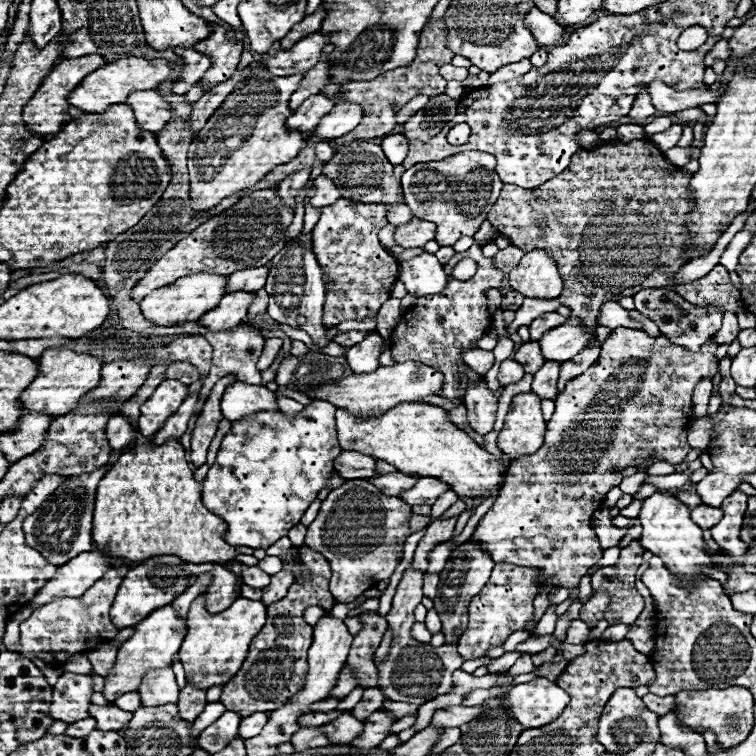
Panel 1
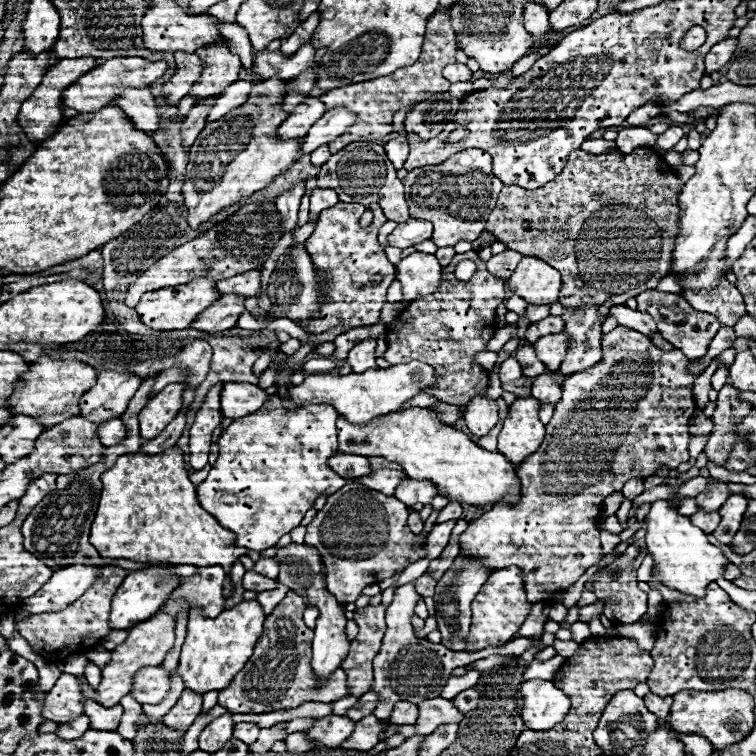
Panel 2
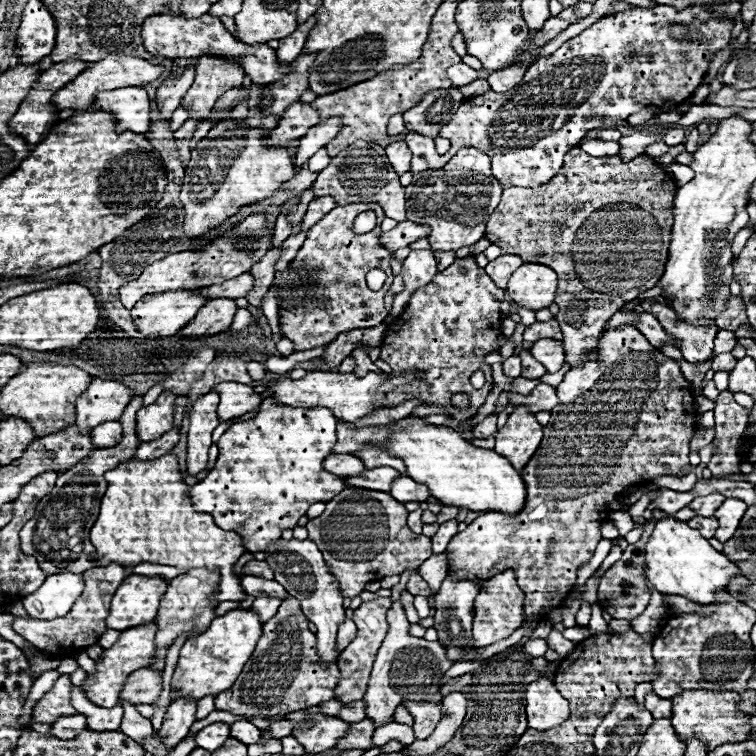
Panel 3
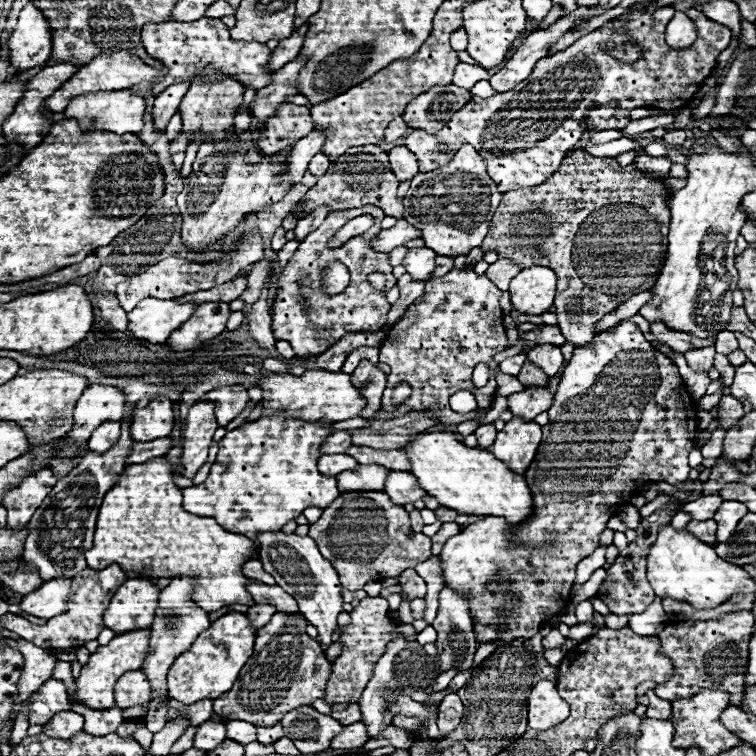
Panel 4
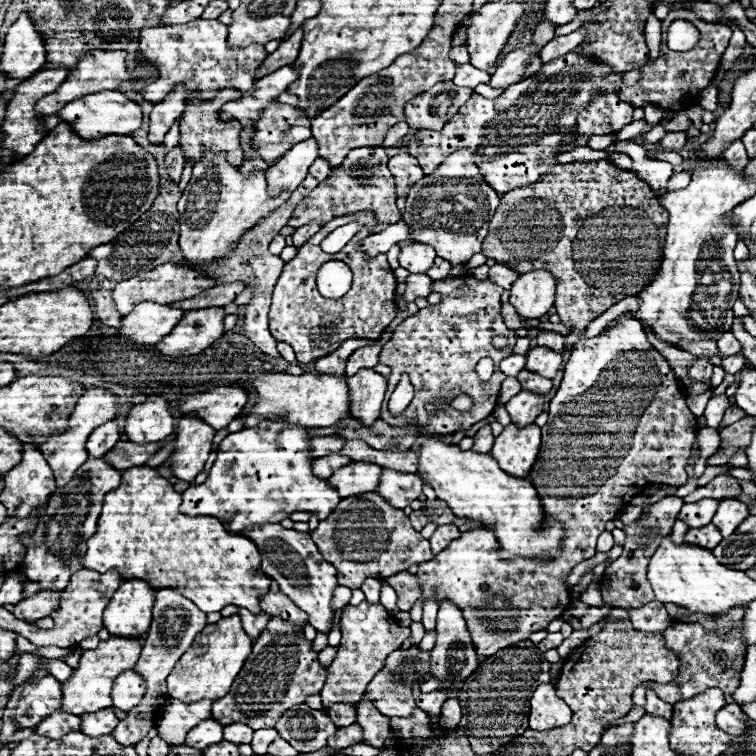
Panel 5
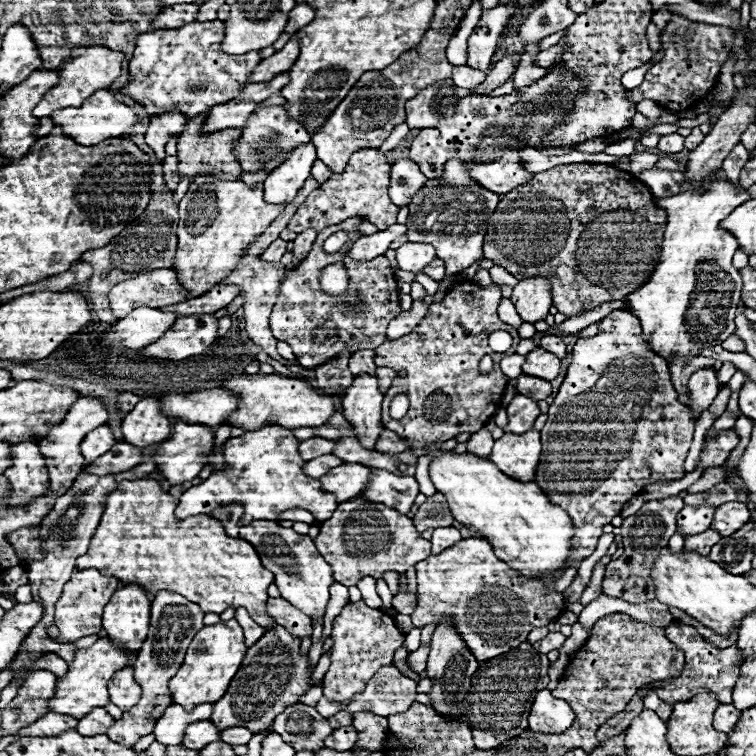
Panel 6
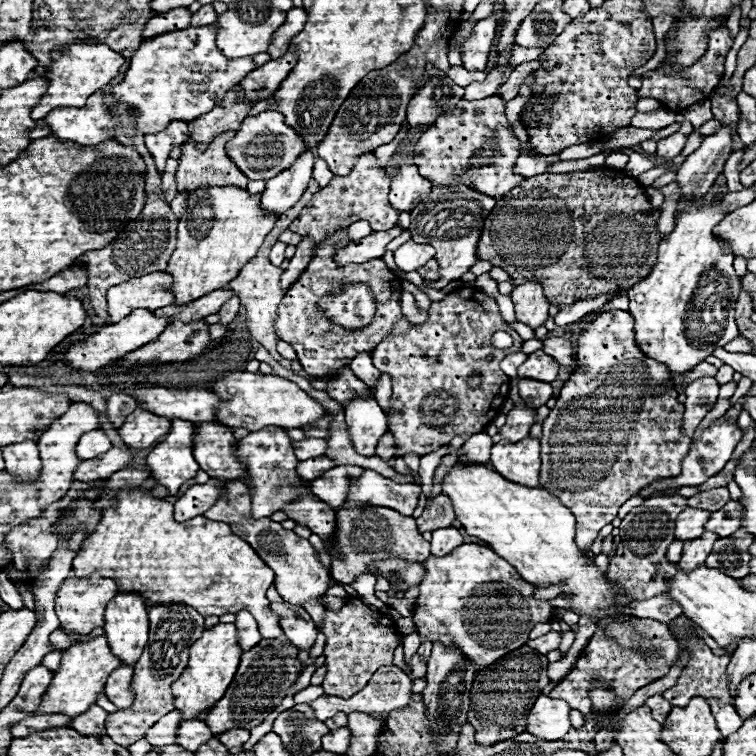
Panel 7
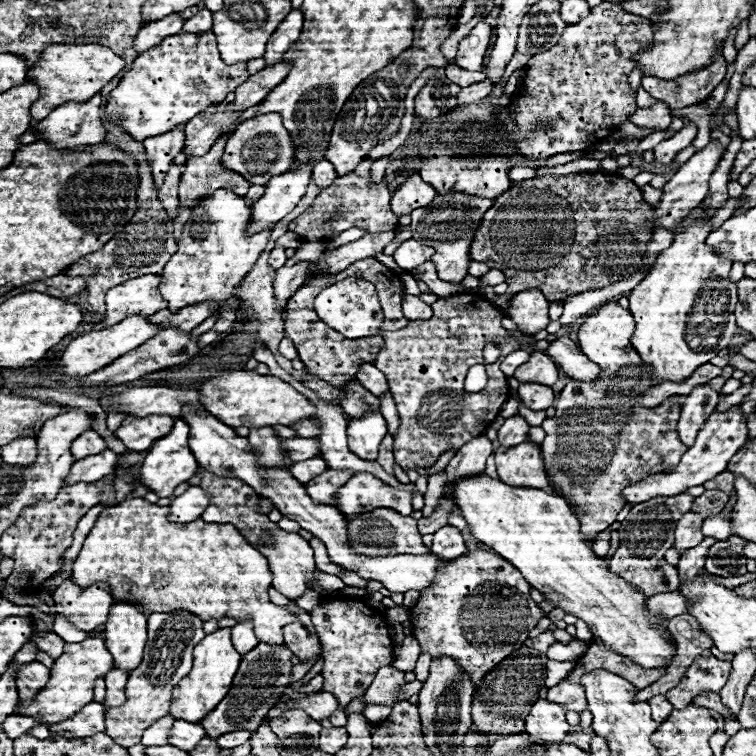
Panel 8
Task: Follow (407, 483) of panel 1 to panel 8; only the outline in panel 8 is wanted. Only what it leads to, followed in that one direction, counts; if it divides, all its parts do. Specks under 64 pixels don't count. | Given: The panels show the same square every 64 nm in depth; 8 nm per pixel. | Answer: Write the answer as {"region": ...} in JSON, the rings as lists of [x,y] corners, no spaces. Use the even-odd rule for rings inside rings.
{"region":[[[326,470],[324,474],[318,474],[316,478],[312,478],[312,482],[306,482],[306,484],[302,484],[302,486],[306,486],[306,494],[308,494],[314,502],[336,504],[336,490],[338,490],[340,486],[344,486],[344,482],[348,482],[350,476],[352,476],[352,472]]]}

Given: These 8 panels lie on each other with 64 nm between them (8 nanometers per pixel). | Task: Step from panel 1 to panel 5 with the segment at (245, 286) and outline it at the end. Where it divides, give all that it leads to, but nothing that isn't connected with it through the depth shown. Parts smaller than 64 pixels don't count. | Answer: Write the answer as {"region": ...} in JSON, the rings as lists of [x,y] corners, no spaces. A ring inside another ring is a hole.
{"region":[[[240,282],[218,284],[212,290],[204,290],[204,294],[198,294],[198,296],[182,300],[182,302],[174,302],[172,306],[176,306],[178,310],[184,310],[184,312],[192,312],[192,310],[208,308],[208,306],[226,306],[226,304],[234,302],[234,298],[242,290],[244,290],[244,284],[240,284]]]}

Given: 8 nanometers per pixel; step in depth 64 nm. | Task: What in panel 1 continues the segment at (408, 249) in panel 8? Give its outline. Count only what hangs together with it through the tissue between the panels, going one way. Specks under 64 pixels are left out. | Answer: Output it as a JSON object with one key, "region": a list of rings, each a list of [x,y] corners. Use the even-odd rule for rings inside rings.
{"region":[[[422,252],[420,256],[400,262],[398,280],[404,282],[408,294],[430,296],[444,290],[448,276],[444,274],[444,266],[436,260],[434,254]]]}

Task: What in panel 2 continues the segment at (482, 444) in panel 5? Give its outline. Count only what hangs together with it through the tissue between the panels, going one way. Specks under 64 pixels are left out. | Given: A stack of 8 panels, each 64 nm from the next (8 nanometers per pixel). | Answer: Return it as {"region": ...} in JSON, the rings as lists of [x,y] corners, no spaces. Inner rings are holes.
{"region":[[[476,396],[468,404],[468,412],[464,414],[464,420],[470,428],[470,432],[478,438],[486,436],[498,422],[498,404],[488,400],[486,396]]]}

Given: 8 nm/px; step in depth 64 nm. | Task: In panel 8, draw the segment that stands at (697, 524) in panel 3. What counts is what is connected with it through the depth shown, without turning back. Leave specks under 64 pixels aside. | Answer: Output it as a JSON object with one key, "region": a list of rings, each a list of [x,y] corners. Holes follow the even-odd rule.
{"region":[[[704,538],[698,546],[694,546],[694,548],[682,552],[682,556],[680,556],[680,564],[676,566],[676,568],[678,568],[678,574],[680,574],[682,580],[696,578],[696,574],[704,568],[708,548],[710,548],[714,542],[716,542],[714,538]]]}

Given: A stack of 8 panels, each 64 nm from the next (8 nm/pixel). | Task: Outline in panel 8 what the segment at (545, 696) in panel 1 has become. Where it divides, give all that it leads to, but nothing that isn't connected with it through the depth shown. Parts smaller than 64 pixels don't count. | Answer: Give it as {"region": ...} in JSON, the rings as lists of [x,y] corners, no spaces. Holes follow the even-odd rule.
{"region":[[[538,700],[526,716],[526,732],[540,742],[564,740],[570,724],[566,722],[564,708],[548,700]]]}

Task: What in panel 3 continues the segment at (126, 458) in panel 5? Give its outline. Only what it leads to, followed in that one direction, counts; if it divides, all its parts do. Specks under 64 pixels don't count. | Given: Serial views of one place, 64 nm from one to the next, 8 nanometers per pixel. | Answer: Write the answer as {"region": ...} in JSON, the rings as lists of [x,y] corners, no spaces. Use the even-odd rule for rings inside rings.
{"region":[[[170,430],[166,432],[164,436],[160,436],[158,440],[152,440],[152,442],[140,442],[138,448],[136,448],[136,454],[134,458],[158,458],[158,456],[164,456],[168,454],[178,442],[178,432],[176,430]]]}

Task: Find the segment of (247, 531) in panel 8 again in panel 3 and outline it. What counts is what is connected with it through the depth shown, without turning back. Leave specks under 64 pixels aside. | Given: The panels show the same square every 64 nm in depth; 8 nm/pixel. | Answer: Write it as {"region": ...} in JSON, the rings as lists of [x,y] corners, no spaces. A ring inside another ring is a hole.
{"region":[[[278,538],[276,542],[272,542],[272,546],[268,546],[268,550],[264,550],[264,554],[268,554],[266,562],[274,570],[276,582],[280,582],[288,590],[290,596],[300,600],[302,612],[306,614],[306,618],[310,622],[316,624],[320,660],[328,662],[328,664],[336,664],[338,652],[334,650],[334,644],[336,644],[336,630],[338,630],[340,622],[344,620],[344,598],[336,586],[336,578],[332,578],[330,568],[322,558],[320,550],[310,540]]]}

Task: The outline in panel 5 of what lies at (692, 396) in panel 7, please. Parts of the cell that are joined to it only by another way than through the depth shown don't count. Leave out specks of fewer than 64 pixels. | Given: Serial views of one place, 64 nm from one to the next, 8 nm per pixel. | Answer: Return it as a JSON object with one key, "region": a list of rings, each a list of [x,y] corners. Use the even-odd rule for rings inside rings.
{"region":[[[700,356],[700,358],[694,362],[694,366],[690,368],[690,378],[692,378],[694,382],[706,382],[706,384],[708,384],[708,390],[714,388],[714,386],[712,386],[712,364],[708,362],[708,358]]]}

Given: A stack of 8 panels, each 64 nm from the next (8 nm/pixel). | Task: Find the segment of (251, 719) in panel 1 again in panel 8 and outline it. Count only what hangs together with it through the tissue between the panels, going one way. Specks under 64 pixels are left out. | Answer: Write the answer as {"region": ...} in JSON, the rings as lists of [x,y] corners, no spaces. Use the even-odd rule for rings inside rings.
{"region":[[[238,730],[238,732],[228,732],[228,734],[222,734],[216,742],[220,748],[236,748],[244,742],[248,742],[250,738],[250,732],[248,730]]]}

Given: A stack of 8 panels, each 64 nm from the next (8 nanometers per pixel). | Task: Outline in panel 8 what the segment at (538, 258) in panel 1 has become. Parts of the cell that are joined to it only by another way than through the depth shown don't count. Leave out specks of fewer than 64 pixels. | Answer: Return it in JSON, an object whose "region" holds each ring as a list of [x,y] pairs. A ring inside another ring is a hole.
{"region":[[[536,290],[520,292],[512,298],[508,316],[514,320],[514,324],[524,336],[534,336],[536,332],[544,330],[550,322],[548,300],[544,298],[544,294],[538,294]]]}

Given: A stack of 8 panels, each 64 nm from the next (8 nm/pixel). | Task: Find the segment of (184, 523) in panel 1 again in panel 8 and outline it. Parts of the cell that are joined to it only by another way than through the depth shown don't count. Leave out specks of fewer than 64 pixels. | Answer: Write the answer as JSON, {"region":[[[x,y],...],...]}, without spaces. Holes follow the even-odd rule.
{"region":[[[144,498],[124,500],[118,506],[104,508],[98,516],[94,528],[84,540],[84,546],[74,562],[72,582],[78,586],[92,586],[92,582],[108,582],[112,590],[114,602],[132,602],[144,610],[144,614],[152,612],[176,612],[188,610],[208,620],[234,618],[236,622],[250,620],[254,626],[254,634],[260,642],[272,642],[274,646],[282,642],[282,626],[288,622],[296,622],[296,614],[292,614],[284,606],[276,606],[270,602],[268,588],[272,584],[272,574],[268,570],[266,558],[250,546],[250,542],[232,526],[232,524],[204,524],[200,518],[186,524],[168,522],[168,506],[156,506],[146,502]]]}

